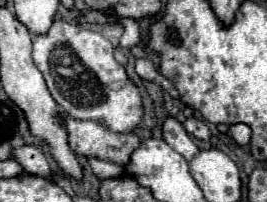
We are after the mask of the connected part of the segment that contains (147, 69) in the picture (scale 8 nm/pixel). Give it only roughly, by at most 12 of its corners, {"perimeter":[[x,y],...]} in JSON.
{"perimeter":[[137,59],[135,71],[145,81],[161,85],[173,97],[177,91],[161,73],[151,59]]}

